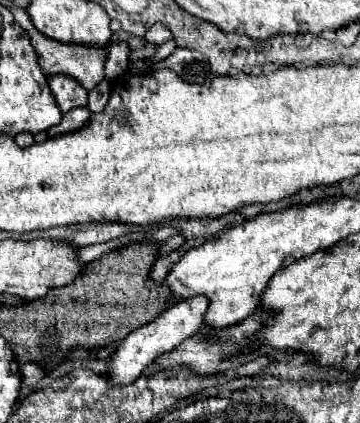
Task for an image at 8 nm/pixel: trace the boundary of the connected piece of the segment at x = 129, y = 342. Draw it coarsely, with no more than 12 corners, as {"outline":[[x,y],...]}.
{"outline":[[205,296],[177,300],[113,352],[109,376],[131,384],[203,328]]}

